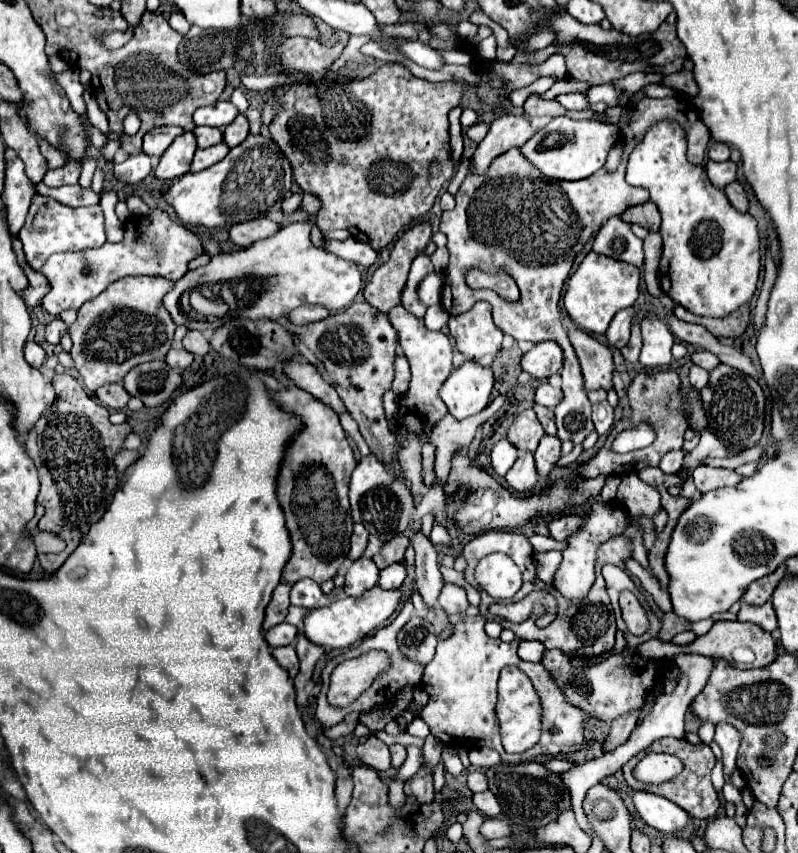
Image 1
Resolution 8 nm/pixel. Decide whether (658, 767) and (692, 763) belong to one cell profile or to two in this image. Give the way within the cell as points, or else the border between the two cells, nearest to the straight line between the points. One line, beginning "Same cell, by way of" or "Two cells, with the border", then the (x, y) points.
Two cells, with the border (648, 784), (657, 785), (671, 780), (678, 773), (681, 773), (683, 763), (677, 756), (672, 756), (672, 754), (654, 752), (648, 753), (640, 762)

